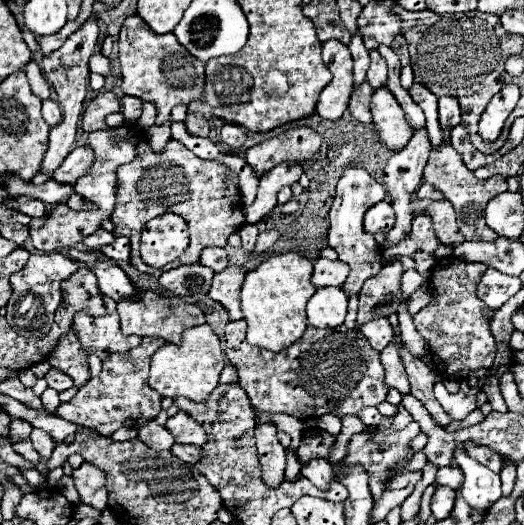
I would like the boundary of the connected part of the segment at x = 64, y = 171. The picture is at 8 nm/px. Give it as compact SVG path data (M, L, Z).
M75 148L69 152L69 156L63 160L63 164L53 172L53 178L59 184L75 184L77 178L81 178L93 162L93 150L91 148Z

